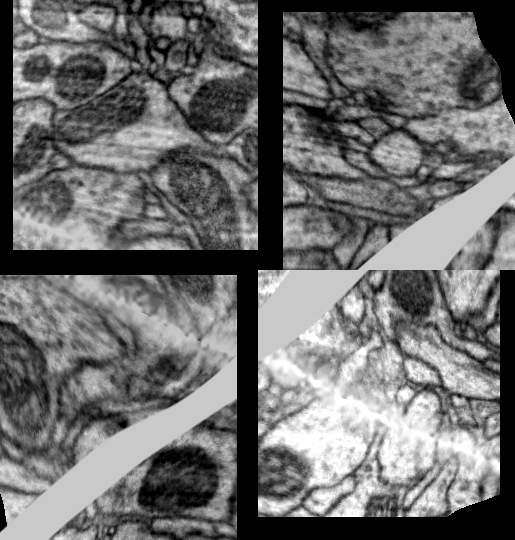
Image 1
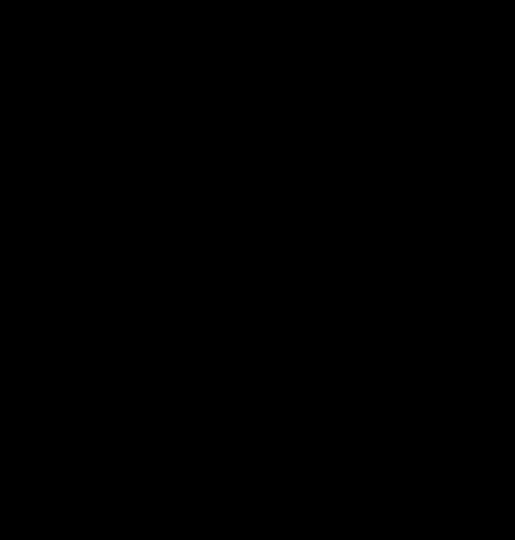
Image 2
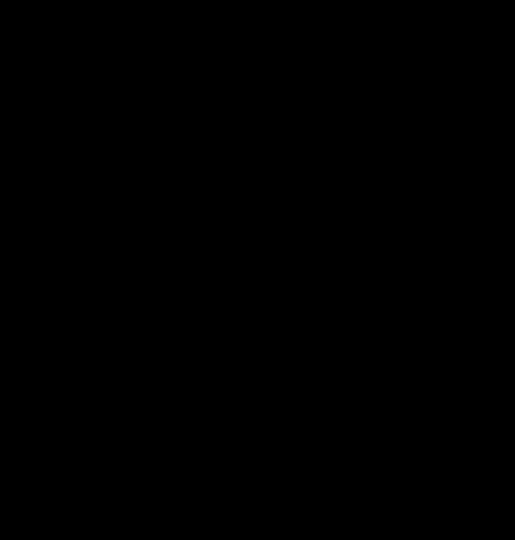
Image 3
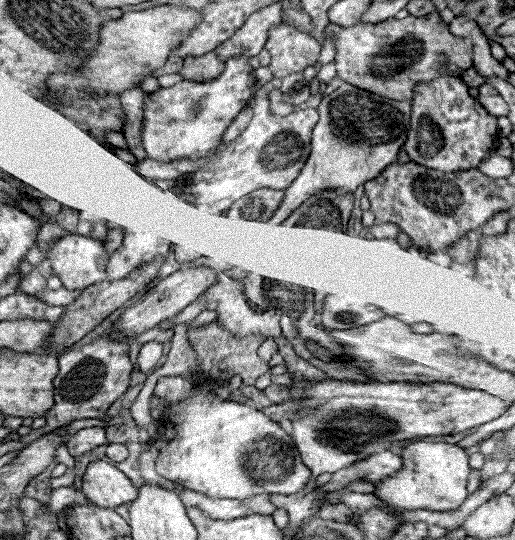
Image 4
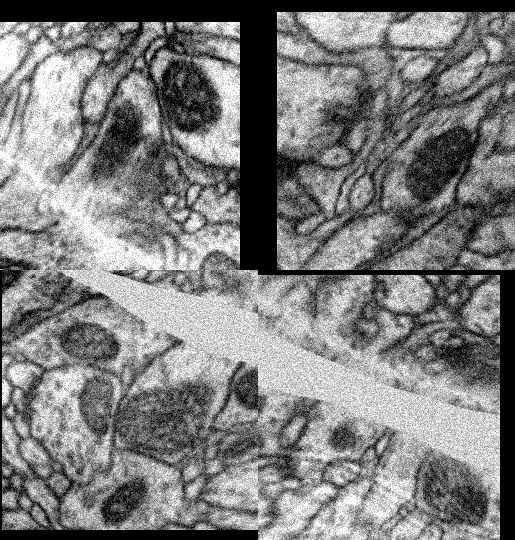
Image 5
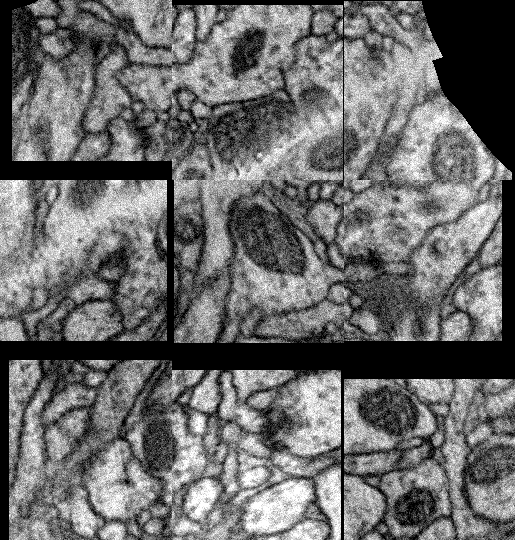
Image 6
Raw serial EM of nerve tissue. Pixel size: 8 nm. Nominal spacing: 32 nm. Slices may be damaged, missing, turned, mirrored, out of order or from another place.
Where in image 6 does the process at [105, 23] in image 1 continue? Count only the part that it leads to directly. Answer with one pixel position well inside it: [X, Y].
[179, 49]

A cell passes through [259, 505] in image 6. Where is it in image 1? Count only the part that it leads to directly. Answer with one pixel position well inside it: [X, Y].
[423, 414]

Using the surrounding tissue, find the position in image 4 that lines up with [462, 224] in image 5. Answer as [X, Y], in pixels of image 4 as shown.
[50, 343]

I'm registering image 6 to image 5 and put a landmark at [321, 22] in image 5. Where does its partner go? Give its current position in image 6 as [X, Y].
[362, 491]

